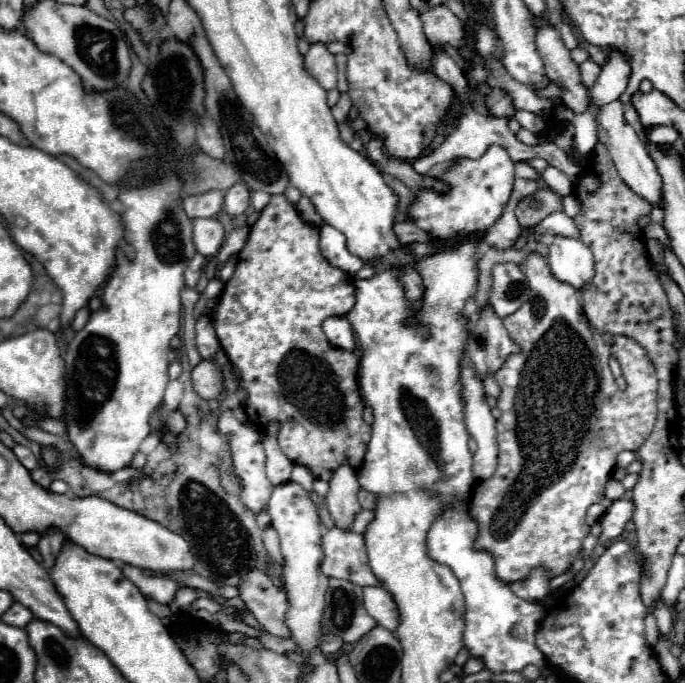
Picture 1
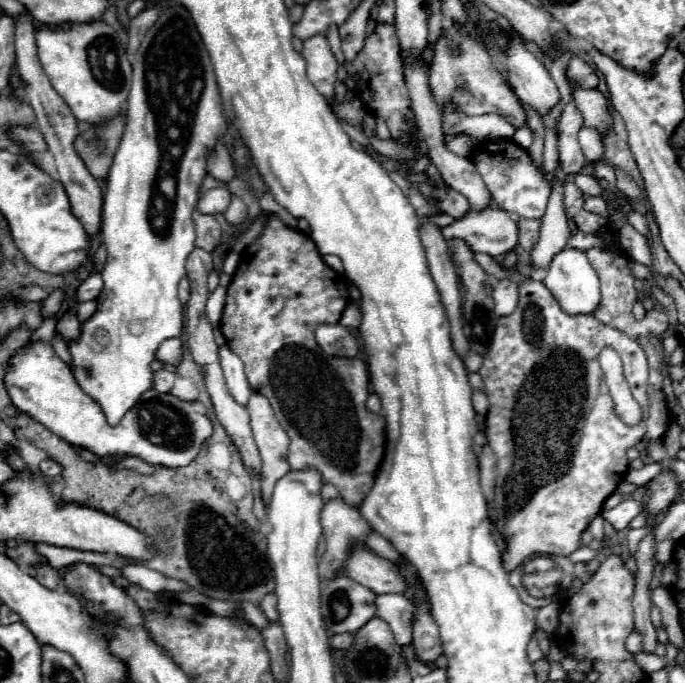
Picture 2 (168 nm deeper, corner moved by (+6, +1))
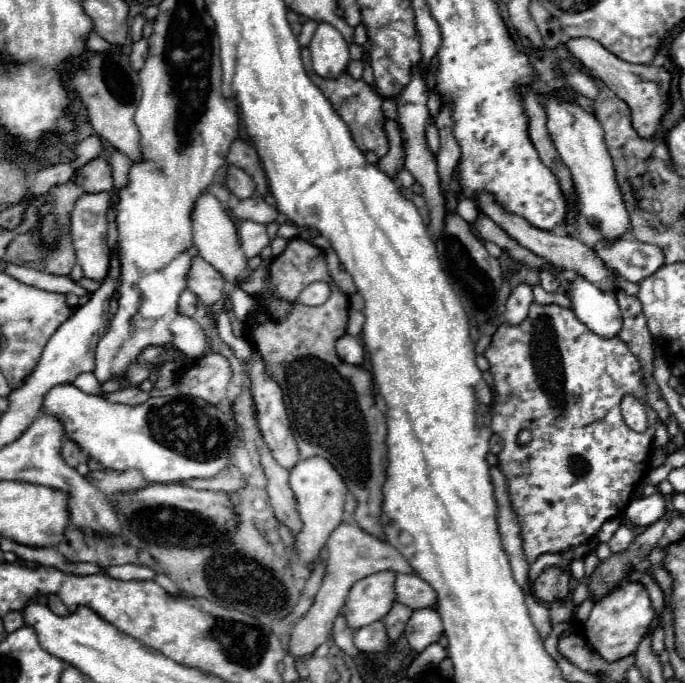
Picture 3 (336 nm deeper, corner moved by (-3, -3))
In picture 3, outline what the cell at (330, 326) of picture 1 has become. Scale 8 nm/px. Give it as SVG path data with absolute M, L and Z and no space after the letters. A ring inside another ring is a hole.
M342 335L338 341L336 341L336 351L340 355L340 359L344 363L350 363L350 365L360 365L364 361L364 345L358 337L352 337L352 335Z

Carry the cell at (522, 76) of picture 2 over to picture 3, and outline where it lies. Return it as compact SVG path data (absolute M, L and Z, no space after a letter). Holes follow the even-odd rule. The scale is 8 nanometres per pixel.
M556 95L544 97L544 107L548 115L548 131L560 153L562 161L572 173L572 181L578 193L580 213L592 223L606 239L618 239L630 231L628 211L624 207L622 195L618 191L618 183L614 177L612 159L604 145L604 131L592 113L586 113L576 103L568 103L564 99L556 99Z

